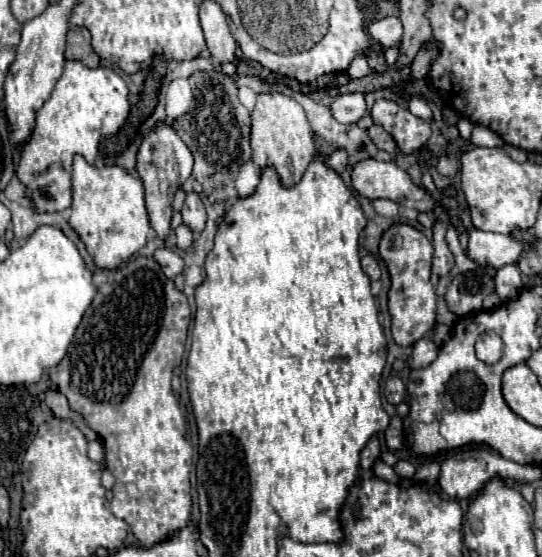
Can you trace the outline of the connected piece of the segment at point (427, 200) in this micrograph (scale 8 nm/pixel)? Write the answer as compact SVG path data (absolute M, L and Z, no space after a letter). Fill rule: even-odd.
M364 159L352 167L352 187L368 199L390 199L416 211L432 211L434 201L428 191L412 183L410 175L392 161Z

